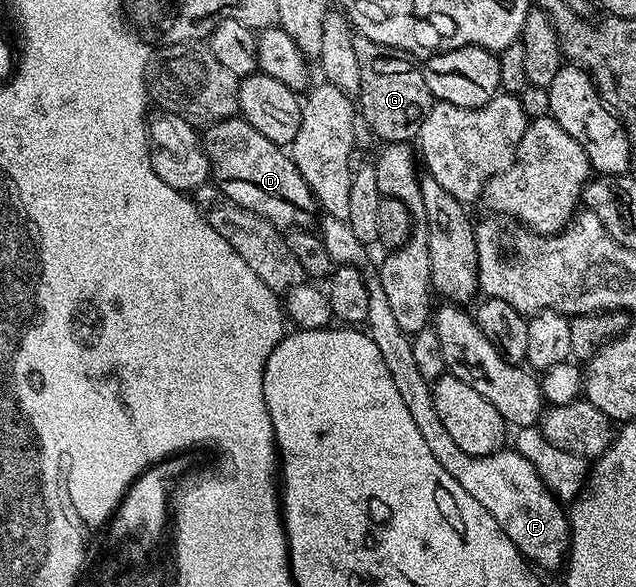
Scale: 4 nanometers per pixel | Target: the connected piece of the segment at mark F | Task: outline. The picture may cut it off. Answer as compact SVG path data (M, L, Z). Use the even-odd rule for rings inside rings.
M323 216L321 221L320 236L324 247L328 247L328 255L334 260L335 266L352 265L362 272L364 287L368 287L368 315L364 322L365 328L376 347L380 347L380 355L384 355L388 372L392 374L392 380L400 390L400 399L404 399L433 457L438 460L440 467L444 467L444 471L448 471L448 475L456 479L456 483L460 483L460 487L464 487L464 491L468 491L468 495L472 495L472 499L476 499L476 503L480 503L480 507L484 507L484 511L488 511L488 515L492 515L492 519L496 519L496 523L500 523L504 535L512 539L514 546L522 552L527 561L539 570L561 570L570 551L570 523L563 502L545 485L536 467L513 448L503 447L492 455L477 457L468 455L468 451L460 451L460 447L456 447L452 435L448 435L444 423L440 423L440 415L436 415L431 382L426 381L424 375L420 375L420 370L416 368L412 355L411 334L400 331L399 325L396 324L396 318L393 317L388 299L384 295L384 287L380 287L378 265L370 262L370 257L366 254L367 246L363 245L360 239L356 239L348 221L328 216Z

